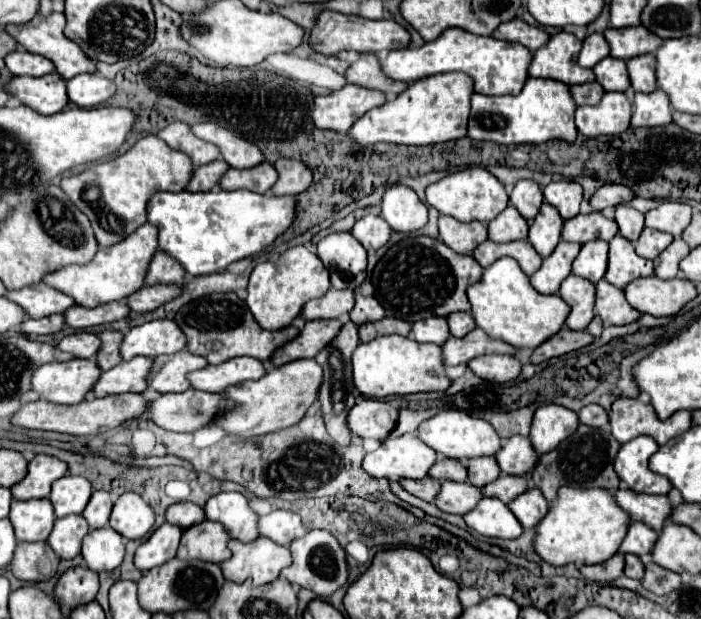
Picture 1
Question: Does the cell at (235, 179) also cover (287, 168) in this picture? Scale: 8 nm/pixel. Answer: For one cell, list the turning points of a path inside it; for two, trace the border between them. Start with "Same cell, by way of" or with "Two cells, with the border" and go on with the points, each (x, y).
Two cells, with the border (268, 194), (269, 189), (271, 189), (271, 187), (277, 182), (278, 179), (278, 173), (275, 169), (274, 164)

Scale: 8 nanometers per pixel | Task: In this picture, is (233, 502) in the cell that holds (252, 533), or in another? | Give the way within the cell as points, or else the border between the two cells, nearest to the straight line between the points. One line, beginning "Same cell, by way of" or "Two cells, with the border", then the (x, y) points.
Same cell, by way of (247, 517)

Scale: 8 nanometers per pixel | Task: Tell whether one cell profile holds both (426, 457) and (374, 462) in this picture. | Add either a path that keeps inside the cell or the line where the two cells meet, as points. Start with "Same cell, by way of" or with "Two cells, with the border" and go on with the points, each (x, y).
Same cell, by way of (388, 456)

